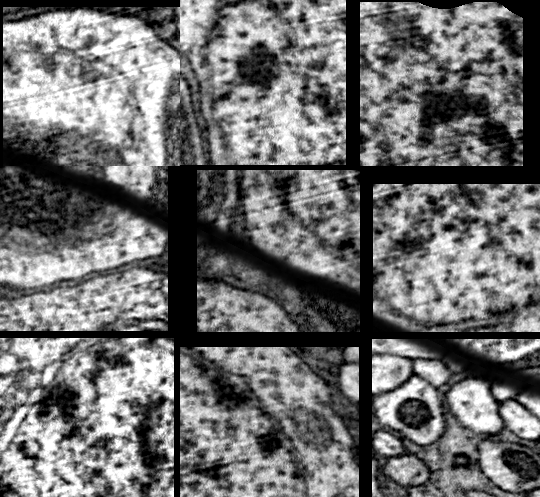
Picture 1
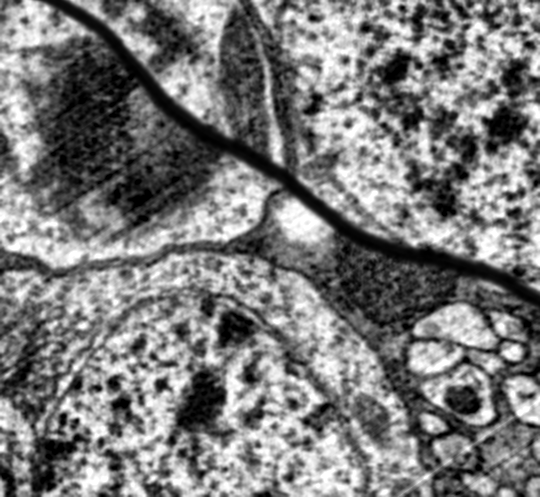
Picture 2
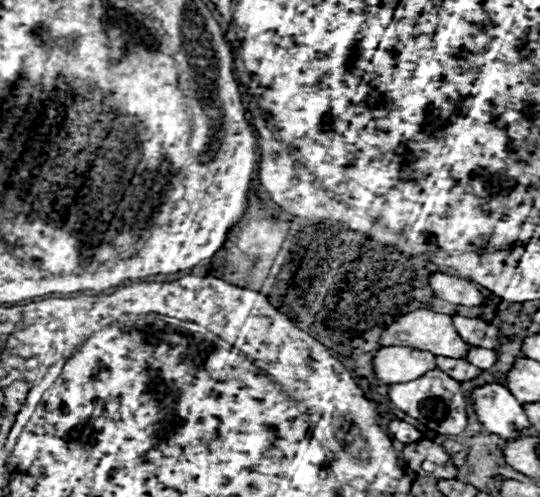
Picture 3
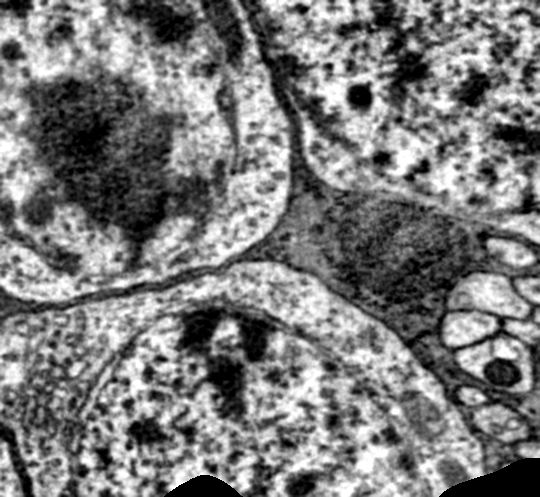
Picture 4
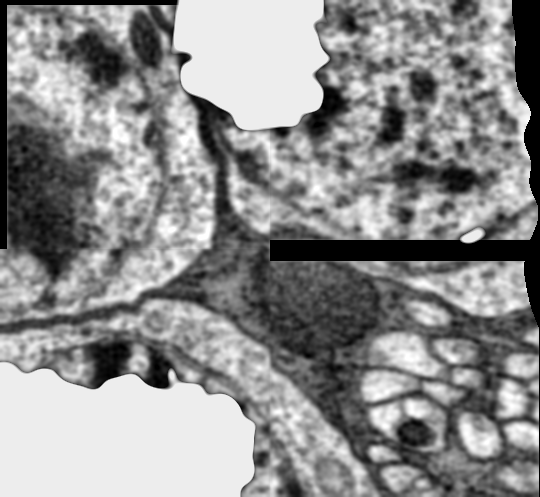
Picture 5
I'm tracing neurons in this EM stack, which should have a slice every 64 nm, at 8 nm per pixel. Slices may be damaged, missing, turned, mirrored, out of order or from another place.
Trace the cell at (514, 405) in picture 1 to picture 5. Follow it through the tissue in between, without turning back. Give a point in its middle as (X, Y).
(524, 434)

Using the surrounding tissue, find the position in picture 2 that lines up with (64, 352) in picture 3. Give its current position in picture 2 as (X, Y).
(102, 324)

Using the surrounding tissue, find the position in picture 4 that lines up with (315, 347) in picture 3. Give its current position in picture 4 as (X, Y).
(371, 319)

